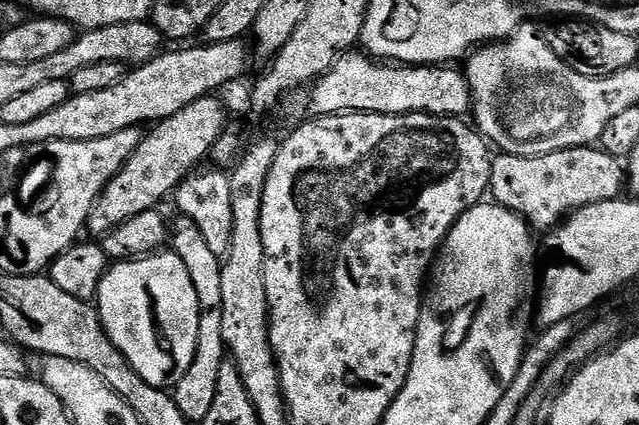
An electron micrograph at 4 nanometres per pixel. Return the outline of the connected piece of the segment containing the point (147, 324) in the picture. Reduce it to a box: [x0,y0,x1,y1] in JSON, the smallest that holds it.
[95,250,201,390]

